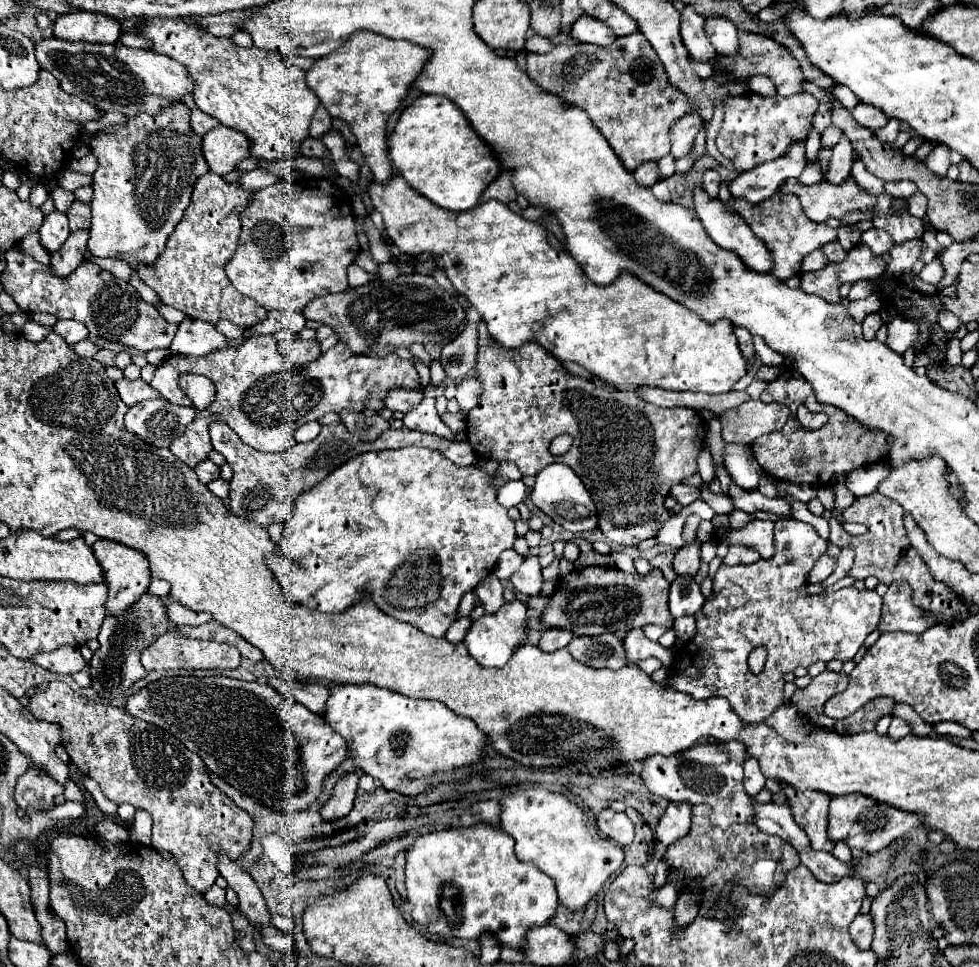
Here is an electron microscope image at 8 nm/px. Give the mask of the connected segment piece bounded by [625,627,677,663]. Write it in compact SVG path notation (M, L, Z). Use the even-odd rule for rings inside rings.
M635 627L627 633L625 649L627 649L629 663L637 663L637 661L647 659L647 657L657 657L657 659L667 661L667 663L675 663L675 659L677 659L677 653L673 649L663 649L659 643L647 639L643 635L643 629L639 629L639 627Z

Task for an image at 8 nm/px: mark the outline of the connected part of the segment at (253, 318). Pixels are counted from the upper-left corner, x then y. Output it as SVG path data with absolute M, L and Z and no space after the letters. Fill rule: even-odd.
M207 171L193 187L193 197L175 227L165 251L153 267L141 267L141 279L153 287L165 305L183 311L191 319L217 323L219 319L235 321L241 327L253 327L267 317L264 307L245 299L227 279L225 263L233 257L239 239L239 211L249 203L249 191L227 183L221 175Z

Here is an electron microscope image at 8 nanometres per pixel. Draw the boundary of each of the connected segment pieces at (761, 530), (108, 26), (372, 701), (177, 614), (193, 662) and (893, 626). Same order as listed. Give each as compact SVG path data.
M749 521L743 529L729 529L723 533L723 539L729 545L745 545L749 549L755 549L761 559L771 559L775 553L773 543L773 523L771 521Z
M73 11L59 15L53 27L53 35L63 41L93 41L93 43L117 43L121 37L121 25L113 17L89 11Z
M367 683L333 687L331 697L327 699L325 721L347 739L347 753L363 773L375 777L387 791L397 791L407 797L417 797L425 793L431 787L429 777L435 773L457 771L461 767L481 763L485 757L485 747L489 745L489 737L483 735L469 717L455 715L441 701L409 699L401 693L377 689Z
M171 601L168 605L167 615L169 621L175 625L201 625L201 623L207 623L211 619L209 613L203 613L203 611L199 613L199 611L187 609L177 601Z
M167 631L165 635L157 637L149 649L141 653L141 663L147 671L159 671L159 669L235 669L239 667L241 655L239 649L227 643L217 641L201 641L201 639L187 639L173 631Z
M897 581L889 585L889 591L883 595L883 609L887 613L881 613L881 621L879 621L879 631L905 631L905 633L921 633L927 627L931 627L933 623L937 623L935 615L925 615L921 613L921 609L913 607L911 603L911 587L905 581Z

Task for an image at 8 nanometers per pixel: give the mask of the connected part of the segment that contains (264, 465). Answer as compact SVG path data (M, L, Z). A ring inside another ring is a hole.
M215 421L209 427L213 449L219 451L229 467L233 469L233 479L231 479L231 493L229 493L229 505L231 511L239 517L251 519L261 527L267 527L269 523L285 523L295 509L295 501L301 493L309 491L313 485L323 481L331 471L341 467L345 461L359 453L367 451L383 451L383 449L401 449L407 445L417 445L417 447L429 447L435 451L441 451L451 459L455 465L473 465L477 455L473 447L467 441L449 441L437 435L429 433L419 433L413 429L387 429L377 441L373 443L363 443L355 439L343 423L335 425L325 425L321 435L313 439L311 443L297 443L293 449L283 451L283 453L261 453L249 445L245 445L227 425Z

